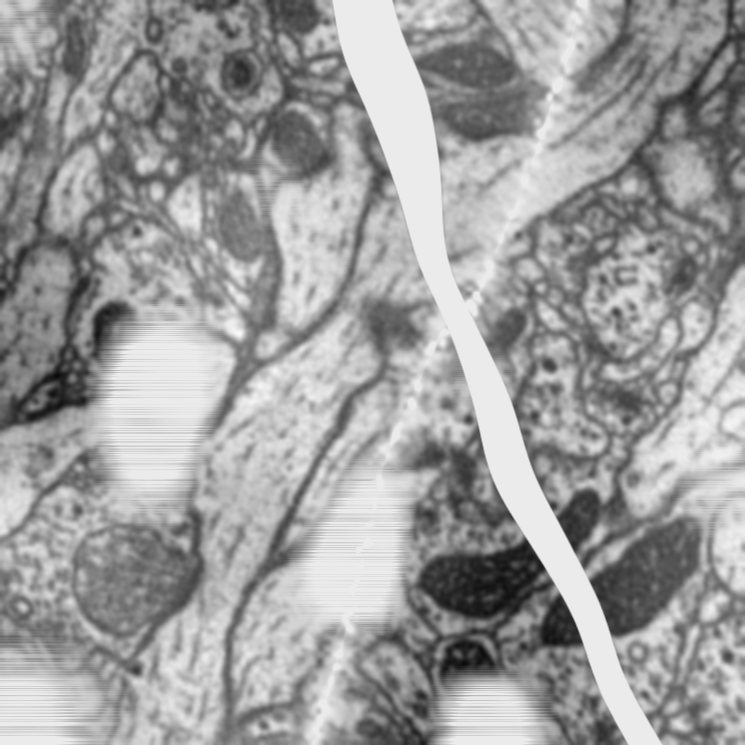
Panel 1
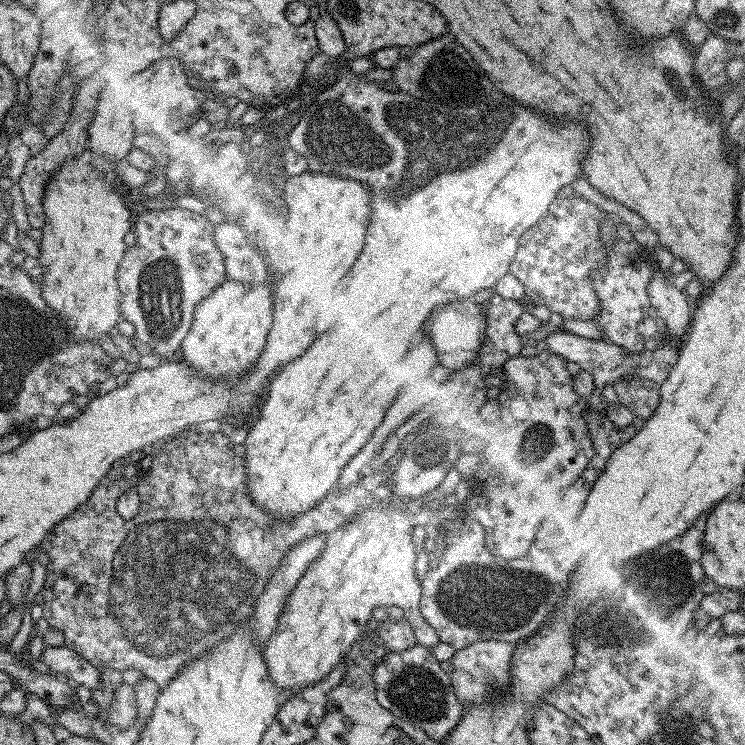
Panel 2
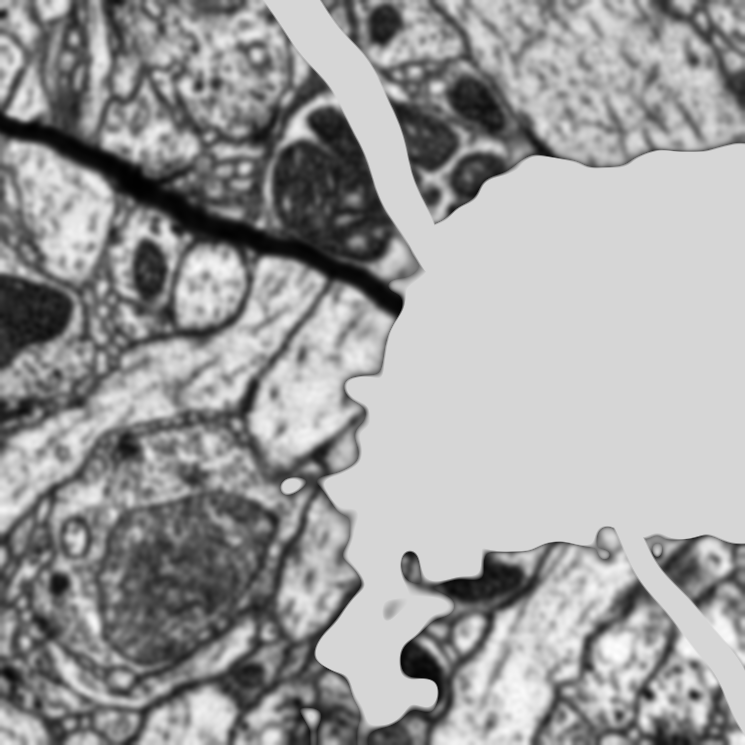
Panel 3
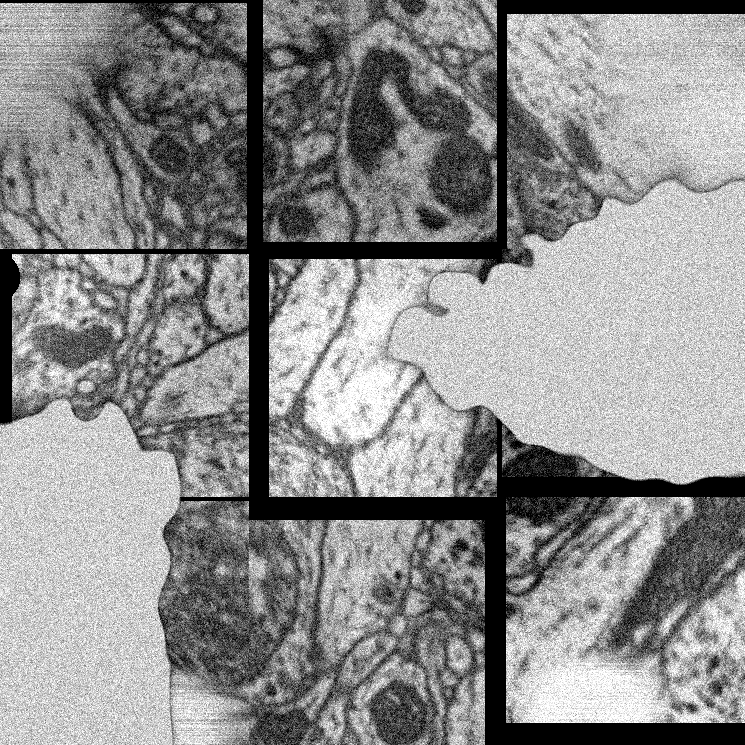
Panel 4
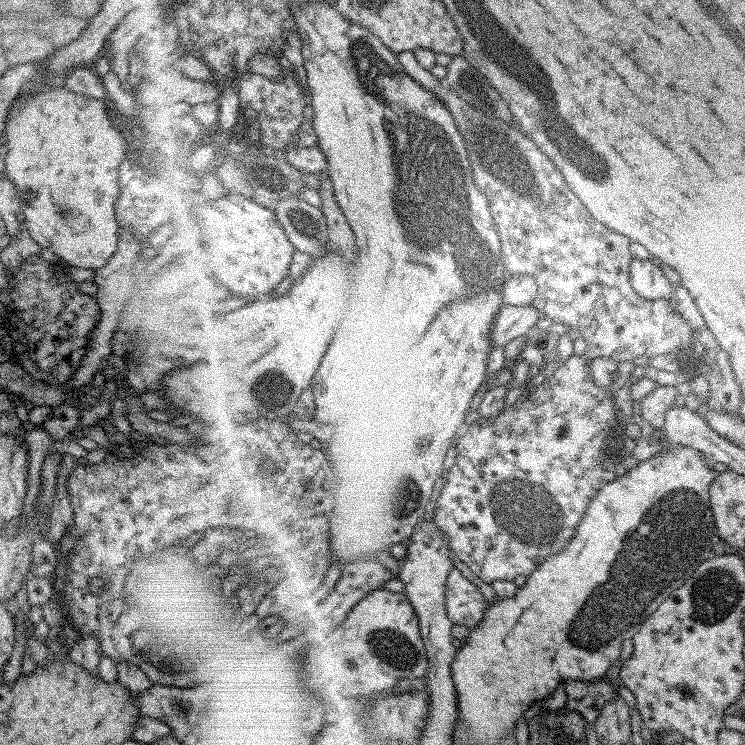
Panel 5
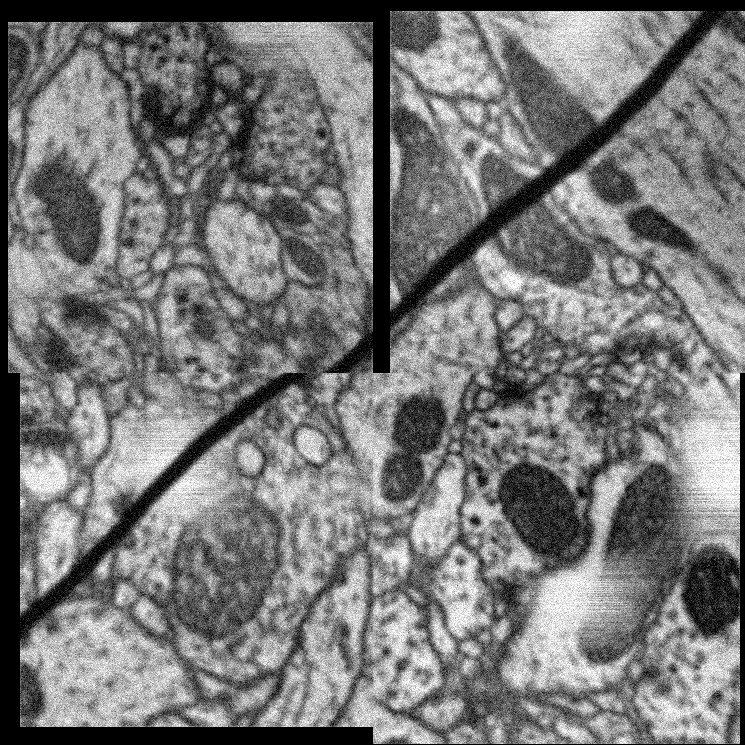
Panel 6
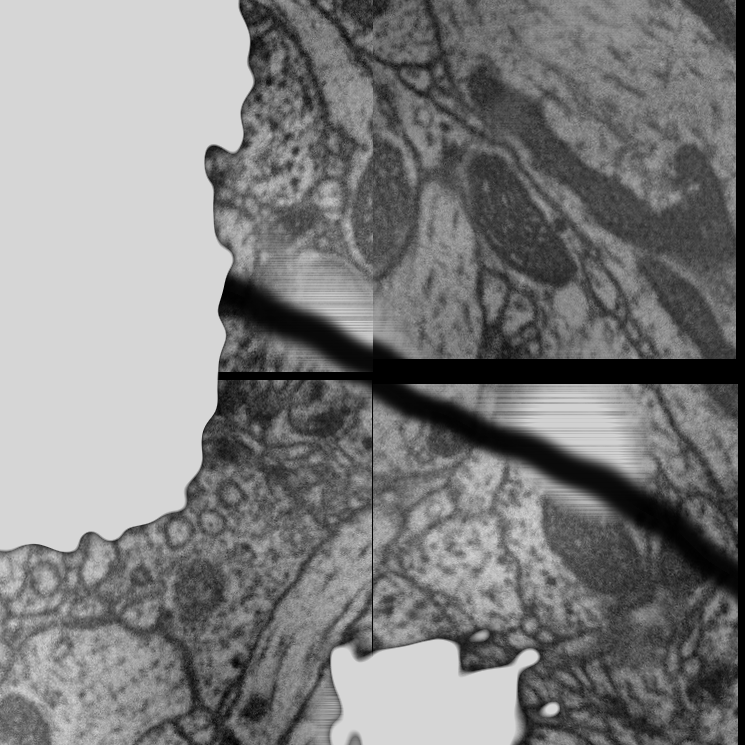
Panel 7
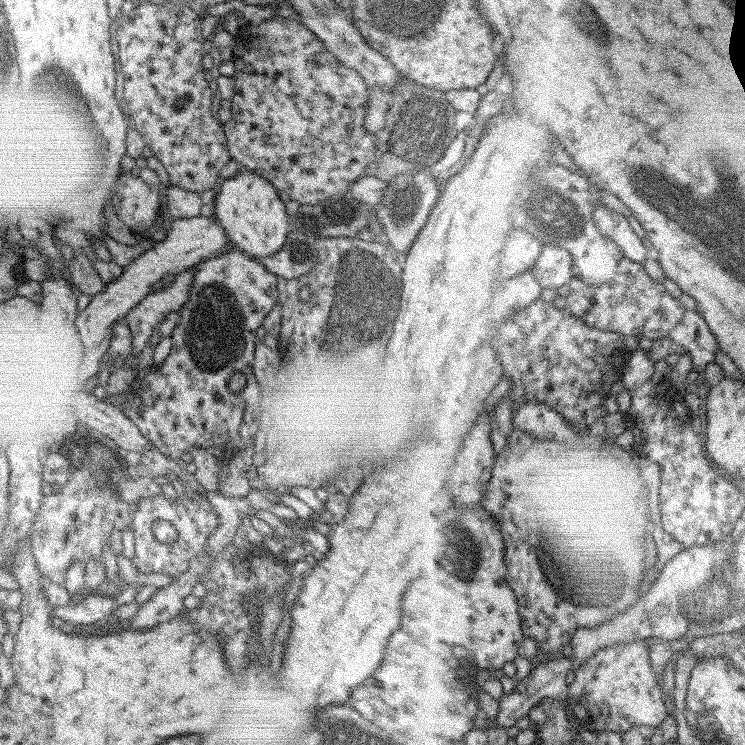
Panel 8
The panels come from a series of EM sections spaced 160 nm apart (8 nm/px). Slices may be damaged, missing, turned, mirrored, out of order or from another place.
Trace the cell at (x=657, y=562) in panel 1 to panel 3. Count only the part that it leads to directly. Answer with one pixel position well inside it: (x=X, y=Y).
(x=618, y=660)

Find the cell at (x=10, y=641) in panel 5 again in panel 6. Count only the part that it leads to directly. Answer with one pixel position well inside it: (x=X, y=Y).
(x=57, y=549)

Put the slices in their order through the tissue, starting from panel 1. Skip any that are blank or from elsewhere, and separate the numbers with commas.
1, 2, 3, 4, 5, 6, 7, 8

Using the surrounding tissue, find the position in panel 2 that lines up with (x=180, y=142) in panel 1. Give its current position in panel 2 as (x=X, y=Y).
(x=198, y=132)

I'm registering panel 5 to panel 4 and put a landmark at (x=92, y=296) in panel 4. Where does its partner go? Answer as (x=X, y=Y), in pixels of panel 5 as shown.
(x=45, y=279)

